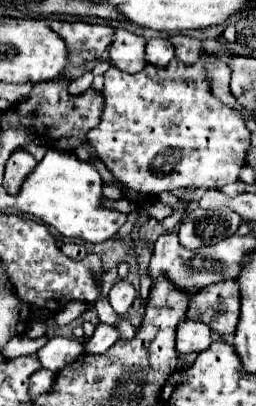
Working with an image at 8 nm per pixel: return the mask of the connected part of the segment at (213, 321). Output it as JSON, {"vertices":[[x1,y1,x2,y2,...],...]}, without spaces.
{"vertices":[[224,280,196,292,190,300,186,318,206,322,220,336,232,336,240,316,240,286]]}

